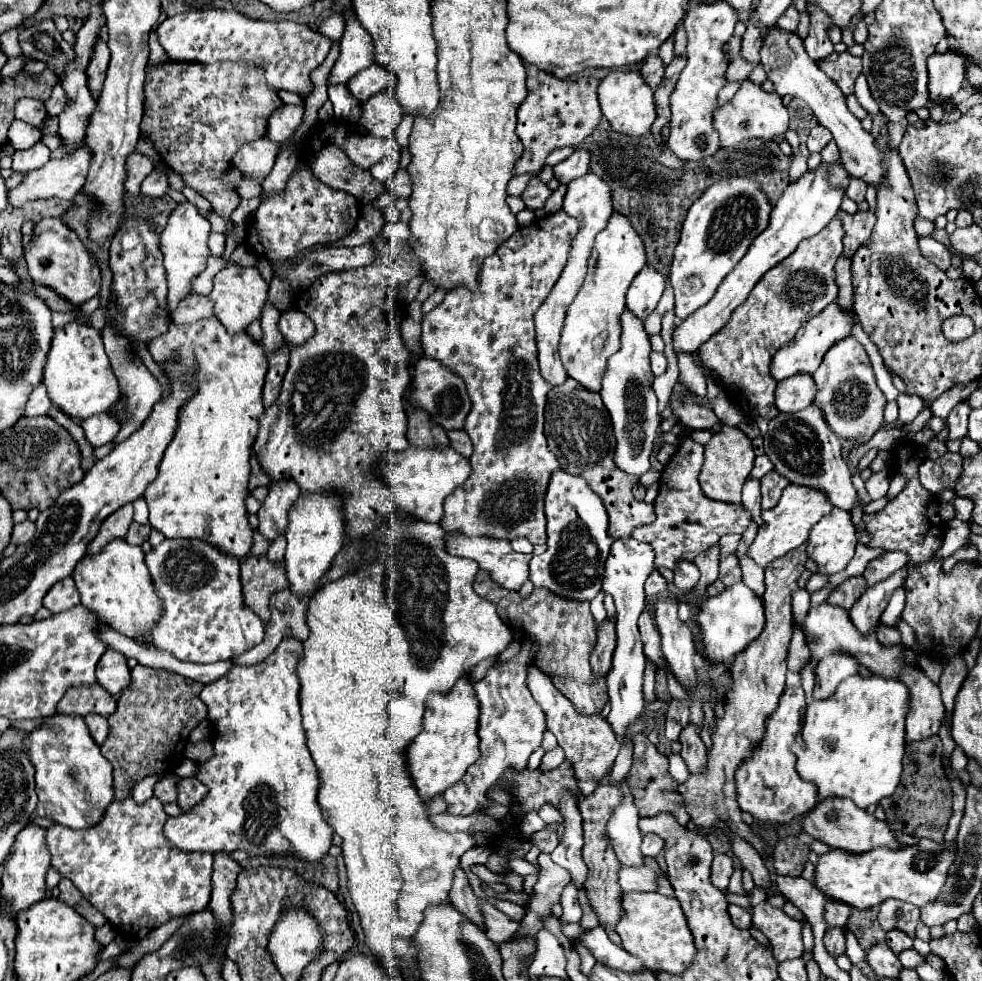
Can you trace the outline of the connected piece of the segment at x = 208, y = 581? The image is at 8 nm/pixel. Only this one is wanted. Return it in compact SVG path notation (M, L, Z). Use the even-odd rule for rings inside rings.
M164 539L146 555L146 565L152 573L158 597L164 601L164 615L150 635L150 643L162 651L172 653L180 661L214 663L230 661L240 653L252 649L264 639L264 625L254 611L246 609L242 601L240 563L238 559L220 553L214 545L194 539Z

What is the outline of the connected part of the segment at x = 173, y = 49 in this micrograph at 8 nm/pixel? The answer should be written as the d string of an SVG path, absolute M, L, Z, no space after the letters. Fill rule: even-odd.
M226 9L188 11L168 17L156 33L160 45L174 61L246 61L250 65L262 65L266 69L266 81L272 87L292 91L300 97L312 93L310 73L326 59L332 45L312 27L290 21L254 21Z

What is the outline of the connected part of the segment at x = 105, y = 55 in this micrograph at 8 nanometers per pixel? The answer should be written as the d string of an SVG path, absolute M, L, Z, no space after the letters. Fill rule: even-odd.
M98 41L98 49L94 49L94 57L88 65L88 87L94 95L102 93L104 79L106 79L106 69L110 63L110 49L104 41Z

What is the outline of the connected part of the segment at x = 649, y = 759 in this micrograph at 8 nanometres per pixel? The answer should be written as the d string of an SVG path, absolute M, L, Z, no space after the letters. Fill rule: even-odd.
M644 733L634 735L632 743L634 743L634 763L632 763L632 769L628 773L628 785L632 789L634 805L638 807L640 815L642 817L654 817L658 813L670 813L676 817L676 821L682 827L686 827L690 817L682 805L682 797L678 797L678 791L676 791L678 783L668 773L668 757L660 755L656 751L656 745L652 745Z

